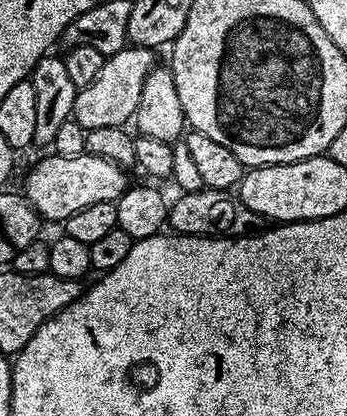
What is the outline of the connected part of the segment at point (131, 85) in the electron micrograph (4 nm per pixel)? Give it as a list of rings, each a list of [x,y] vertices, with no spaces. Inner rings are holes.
[[[127,46],[106,58],[100,74],[89,86],[78,89],[74,103],[73,119],[80,122],[87,132],[101,130],[103,126],[117,128],[129,125],[137,117],[140,94],[144,94],[144,82],[156,66],[155,53],[148,48]]]

